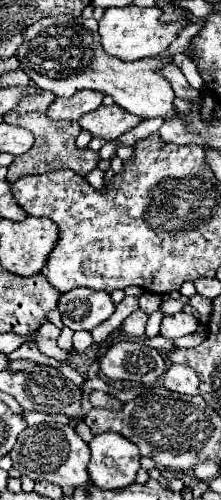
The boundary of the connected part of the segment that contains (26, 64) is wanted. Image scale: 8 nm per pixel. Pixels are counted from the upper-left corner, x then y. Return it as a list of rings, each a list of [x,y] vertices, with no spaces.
[[[52,16],[42,18],[28,26],[24,32],[24,42],[18,48],[18,60],[20,68],[32,78],[36,86],[42,90],[50,90],[56,96],[70,98],[72,94],[88,88],[98,90],[102,94],[108,94],[114,98],[118,106],[128,110],[130,114],[136,114],[140,118],[180,118],[182,114],[174,106],[174,90],[168,80],[164,80],[158,74],[160,64],[170,62],[174,54],[186,54],[192,56],[190,43],[192,38],[200,32],[204,24],[204,18],[192,20],[172,42],[168,52],[156,56],[156,58],[142,58],[136,62],[120,62],[118,58],[112,58],[104,54],[100,46],[100,34],[98,34],[98,22],[94,18],[86,20],[82,16]]]

